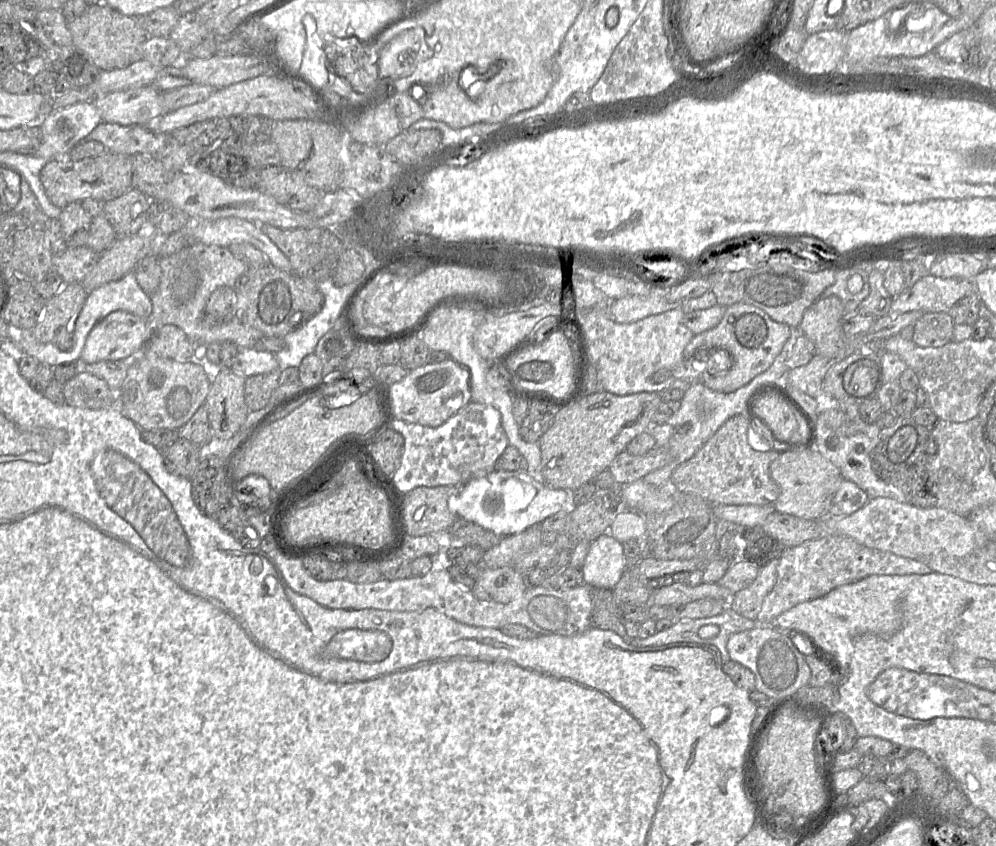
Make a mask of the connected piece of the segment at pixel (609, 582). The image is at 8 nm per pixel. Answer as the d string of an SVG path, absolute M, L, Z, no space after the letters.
M609 533L599 536L590 543L580 569L590 588L612 590L627 570L622 544Z

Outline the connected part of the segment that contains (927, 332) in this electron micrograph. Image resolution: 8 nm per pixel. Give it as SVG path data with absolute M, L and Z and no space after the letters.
M926 312L915 323L912 341L922 348L941 347L952 341L954 322L947 312Z

